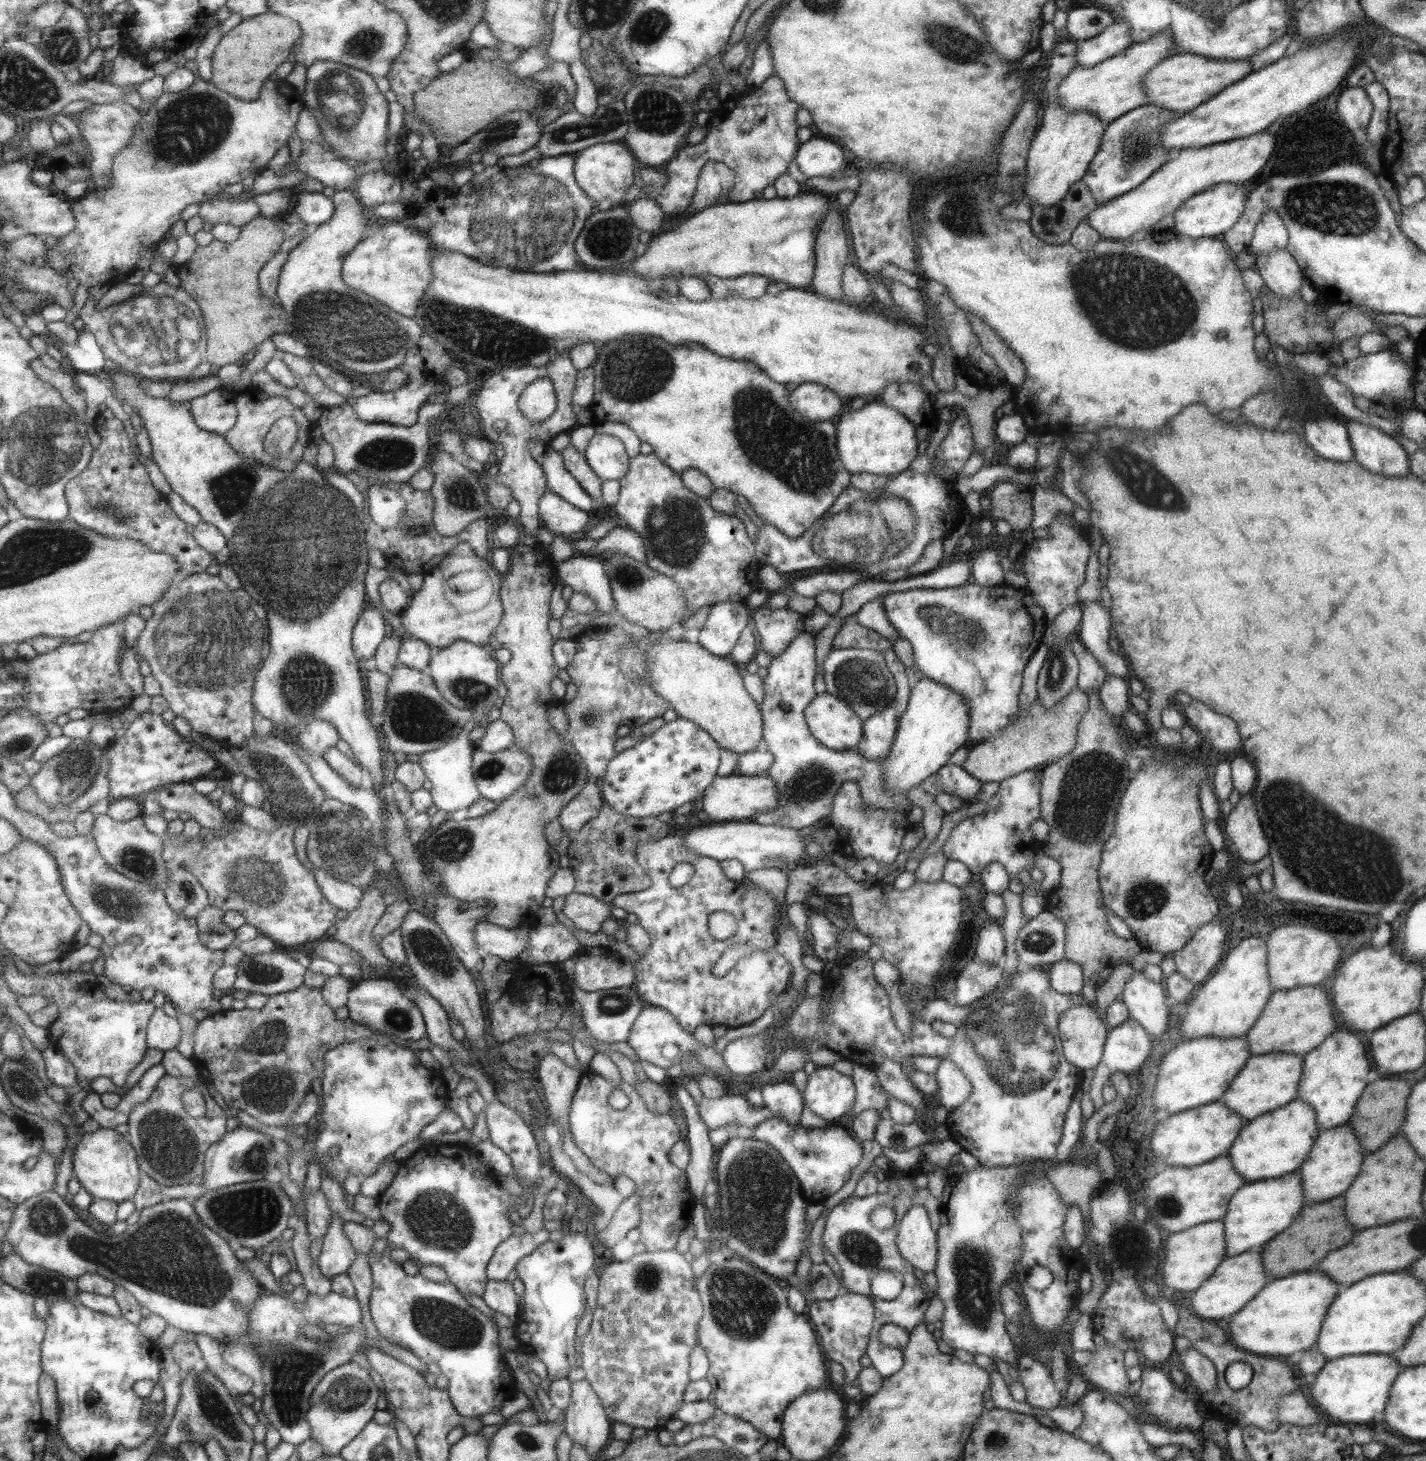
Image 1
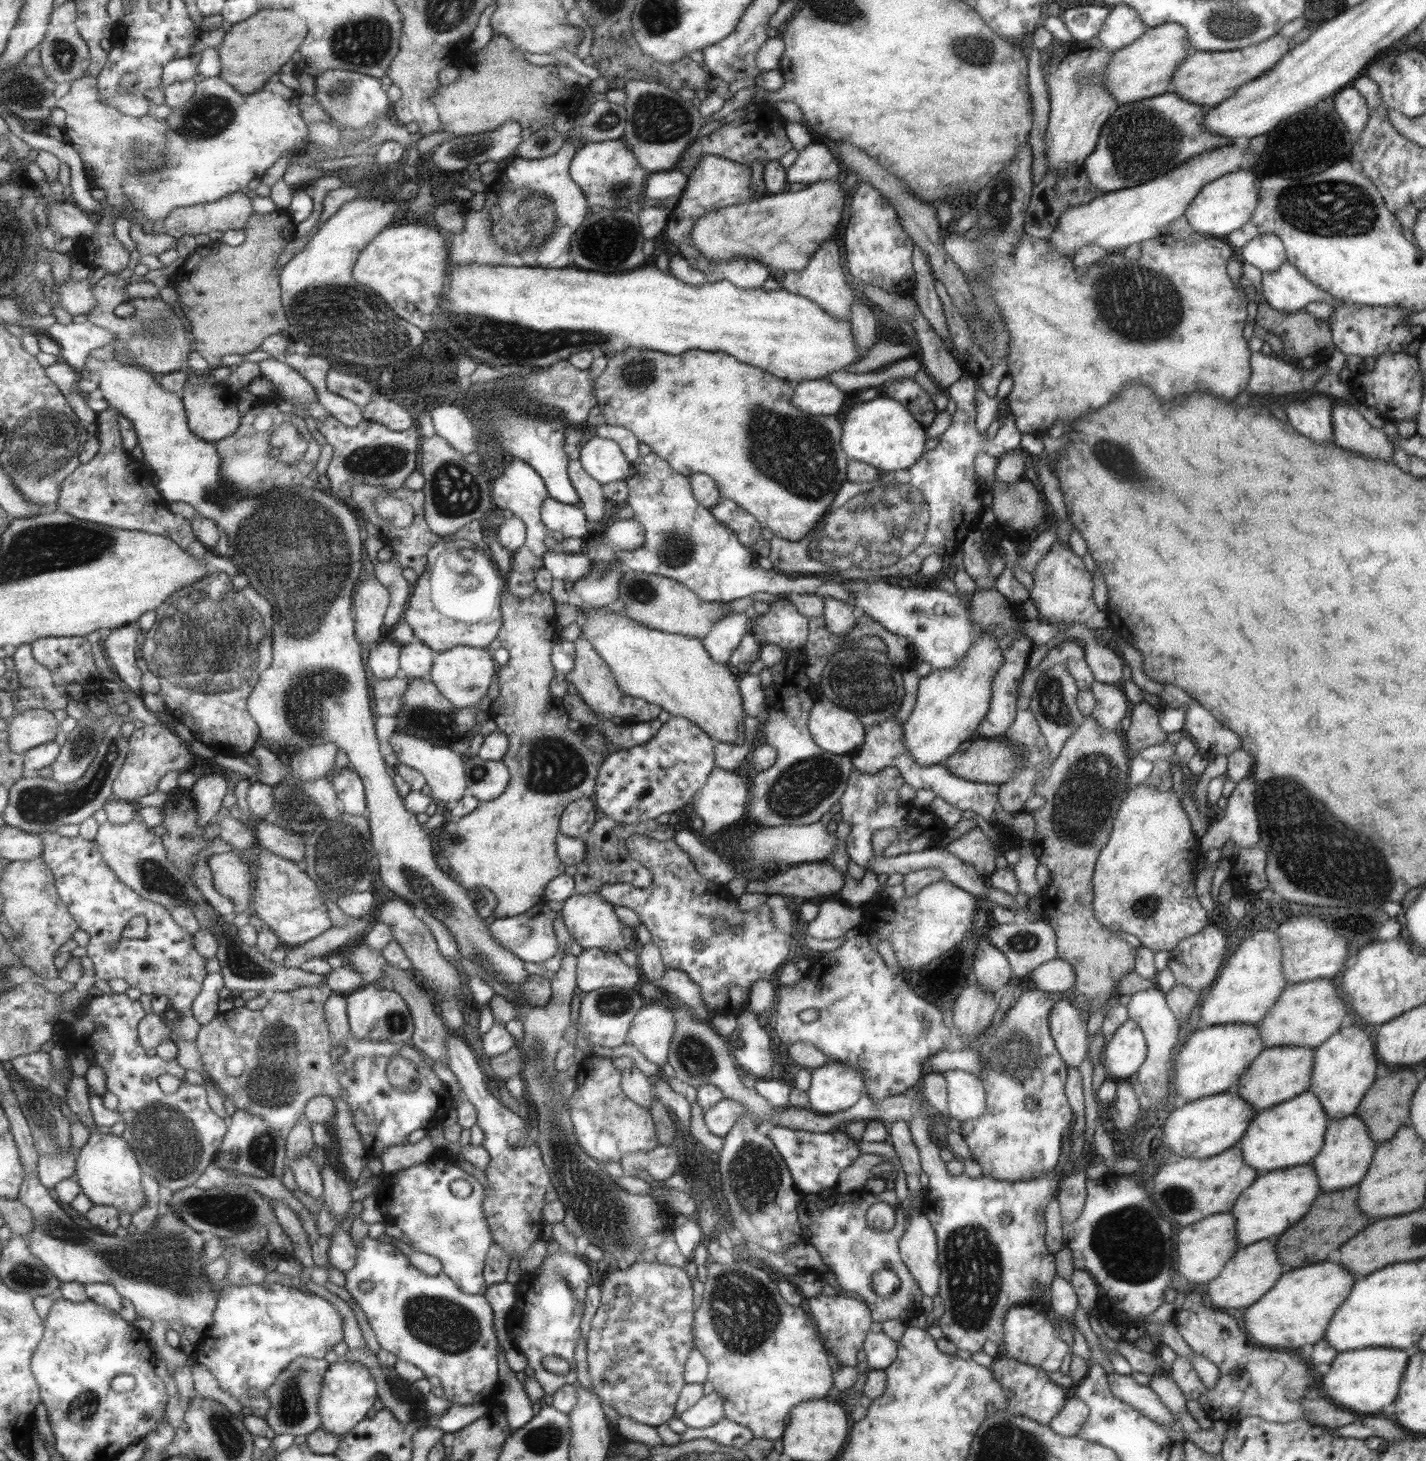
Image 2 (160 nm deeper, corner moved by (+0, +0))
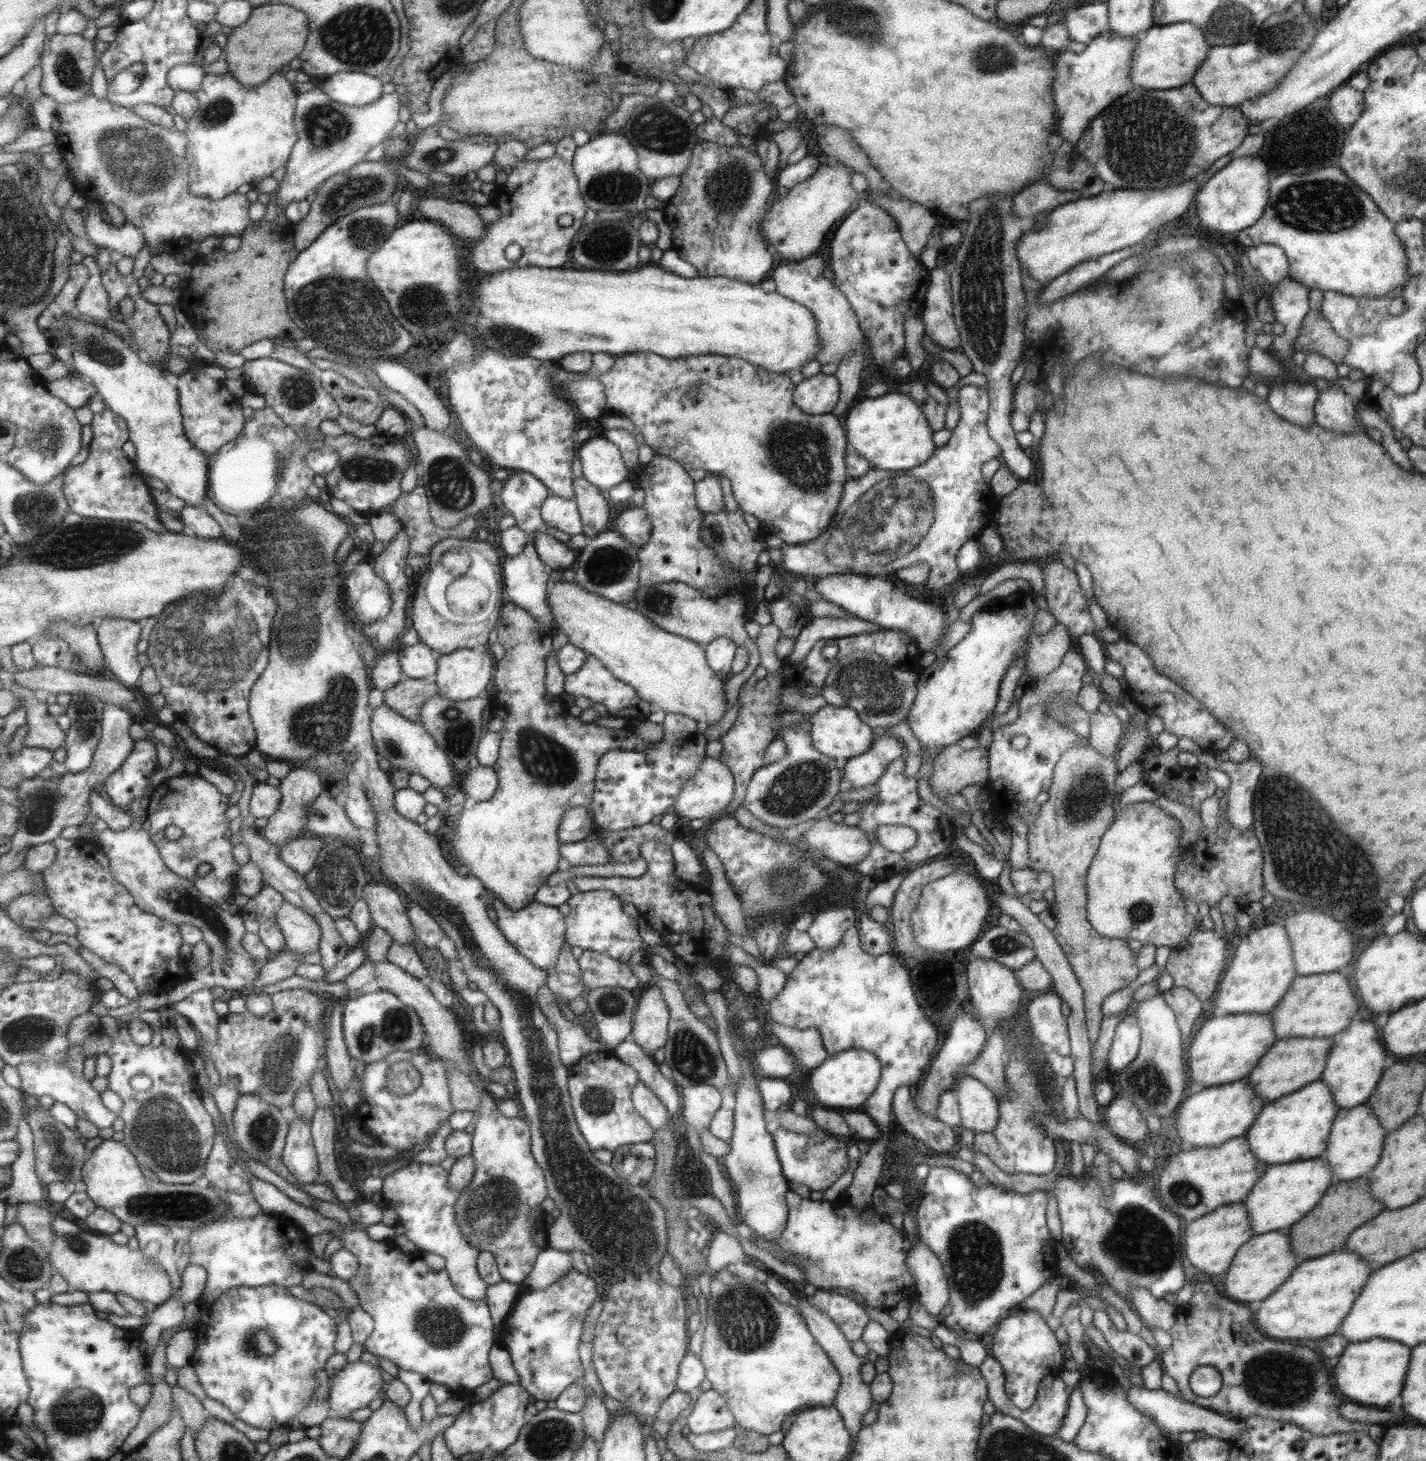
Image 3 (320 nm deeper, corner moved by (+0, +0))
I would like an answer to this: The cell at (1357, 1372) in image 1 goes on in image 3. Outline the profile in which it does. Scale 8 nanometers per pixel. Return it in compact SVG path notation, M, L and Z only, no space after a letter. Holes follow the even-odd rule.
M1379 1337L1370 1338L1367 1342L1349 1342L1337 1366L1333 1368L1337 1390L1359 1404L1375 1404L1375 1406L1391 1404L1402 1391L1410 1350L1410 1346Z

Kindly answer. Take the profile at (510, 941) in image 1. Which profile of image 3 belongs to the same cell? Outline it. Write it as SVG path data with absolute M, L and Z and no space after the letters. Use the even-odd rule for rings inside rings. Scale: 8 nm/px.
M495 896L490 907L496 912L495 924L499 927L501 934L507 942L514 946L519 954L522 954L531 964L540 969L548 970L556 965L562 944L564 943L564 932L566 924L564 916L557 907L545 906L533 901L531 904L519 910L510 909L501 899Z

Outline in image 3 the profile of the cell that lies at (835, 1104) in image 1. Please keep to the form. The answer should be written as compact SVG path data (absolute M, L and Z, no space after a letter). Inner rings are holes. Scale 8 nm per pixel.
M851 1048L851 1050L843 1050L839 1054L833 1054L833 1056L829 1055L810 1073L811 1090L815 1093L819 1104L831 1110L843 1108L851 1110L856 1106L862 1106L875 1091L881 1073L881 1064L871 1052Z

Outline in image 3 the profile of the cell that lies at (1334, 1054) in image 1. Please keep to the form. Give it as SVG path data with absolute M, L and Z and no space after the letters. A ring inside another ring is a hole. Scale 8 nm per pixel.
M1356 1018L1347 1025L1347 1028L1334 1034L1332 1039L1333 1045L1329 1049L1319 1080L1325 1082L1330 1088L1338 1109L1353 1108L1355 1105L1365 1103L1367 1097L1373 1092L1384 1072L1385 1057L1389 1054L1373 1022L1357 1022Z

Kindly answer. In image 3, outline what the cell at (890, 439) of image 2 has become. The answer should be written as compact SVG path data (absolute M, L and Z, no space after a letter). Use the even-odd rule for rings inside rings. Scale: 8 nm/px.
M887 392L879 398L865 398L844 414L847 444L851 445L875 469L909 470L923 464L933 453L933 431L924 412L908 394Z

